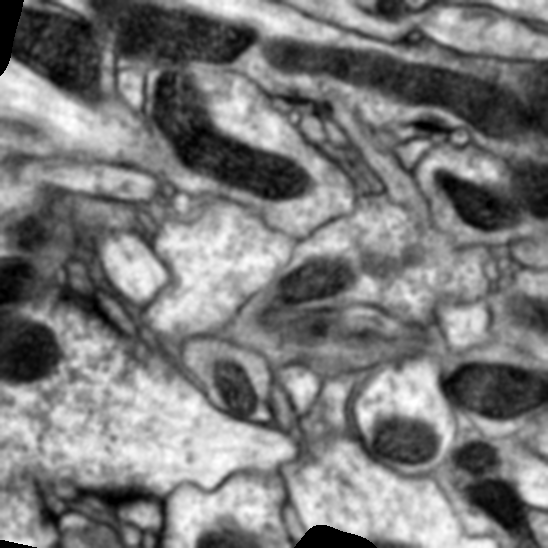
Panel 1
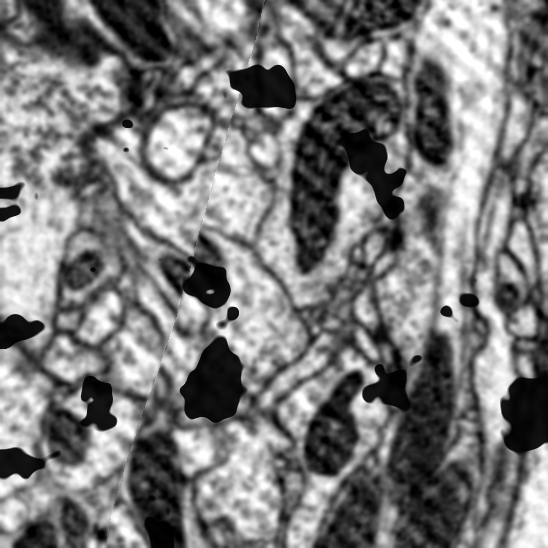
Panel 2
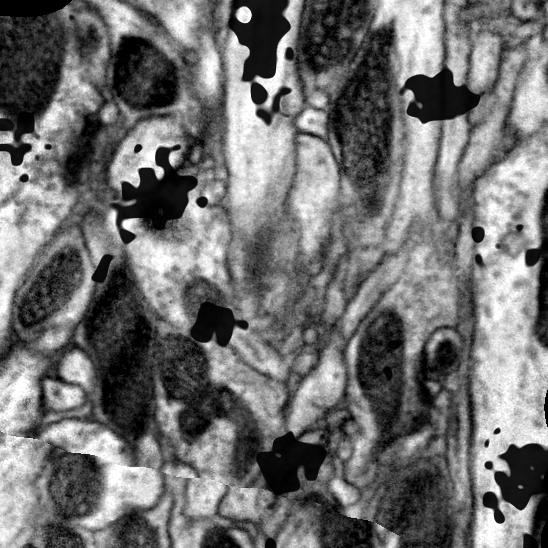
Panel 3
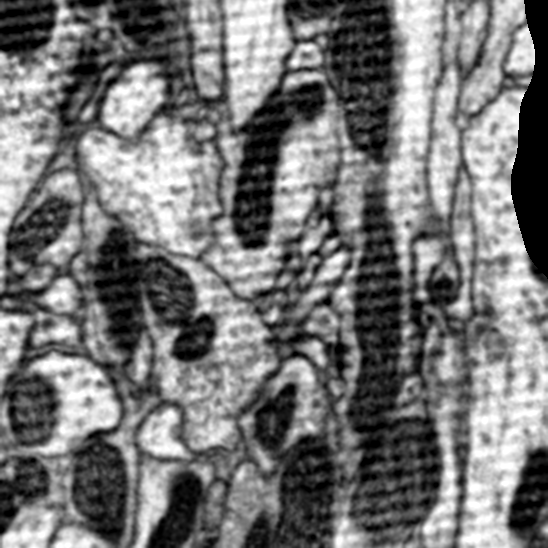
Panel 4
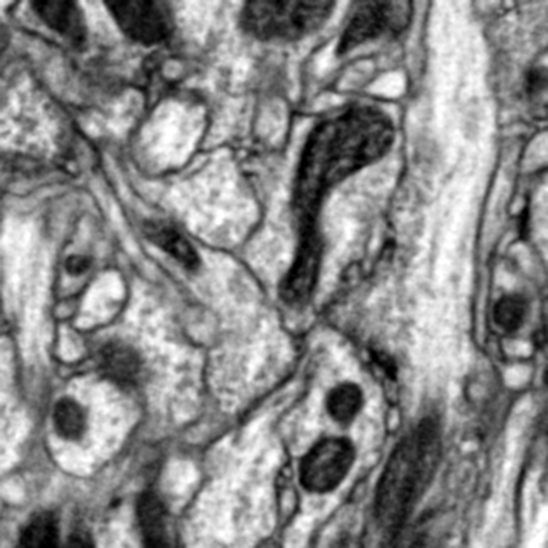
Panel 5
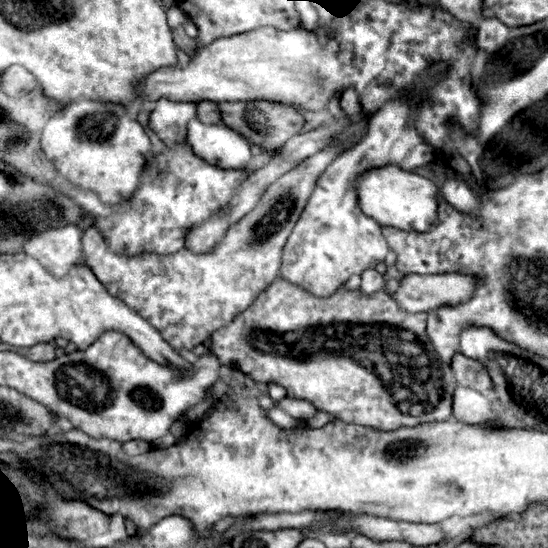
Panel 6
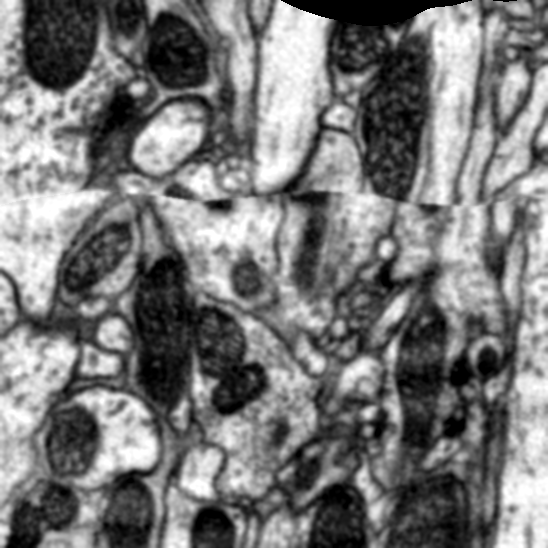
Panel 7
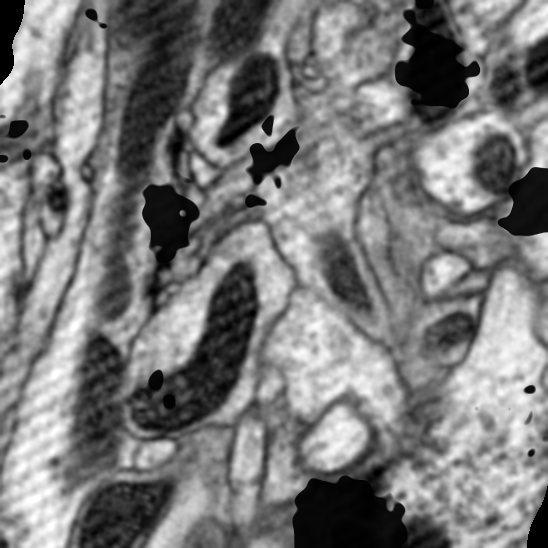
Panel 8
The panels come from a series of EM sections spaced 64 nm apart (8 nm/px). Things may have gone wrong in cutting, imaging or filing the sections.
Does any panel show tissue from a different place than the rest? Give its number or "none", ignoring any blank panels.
none

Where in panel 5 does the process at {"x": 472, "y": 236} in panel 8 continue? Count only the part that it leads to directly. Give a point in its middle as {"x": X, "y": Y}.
{"x": 71, "y": 347}

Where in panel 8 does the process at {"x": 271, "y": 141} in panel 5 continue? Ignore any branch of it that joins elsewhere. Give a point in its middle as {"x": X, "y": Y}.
{"x": 246, "y": 466}

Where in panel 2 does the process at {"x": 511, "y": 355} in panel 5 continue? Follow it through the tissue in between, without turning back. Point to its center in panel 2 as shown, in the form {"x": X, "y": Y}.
{"x": 524, "y": 324}

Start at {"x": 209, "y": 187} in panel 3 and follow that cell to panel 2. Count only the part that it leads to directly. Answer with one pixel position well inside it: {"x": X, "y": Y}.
{"x": 264, "y": 149}

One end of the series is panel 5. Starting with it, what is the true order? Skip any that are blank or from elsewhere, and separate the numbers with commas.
5, 6, 2, 8, 1, 4, 7, 3

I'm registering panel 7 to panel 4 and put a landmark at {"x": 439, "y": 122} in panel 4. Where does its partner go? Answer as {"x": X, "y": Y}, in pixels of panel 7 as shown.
{"x": 464, "y": 194}

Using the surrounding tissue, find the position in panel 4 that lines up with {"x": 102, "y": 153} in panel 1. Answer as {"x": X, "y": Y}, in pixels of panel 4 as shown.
{"x": 231, "y": 44}

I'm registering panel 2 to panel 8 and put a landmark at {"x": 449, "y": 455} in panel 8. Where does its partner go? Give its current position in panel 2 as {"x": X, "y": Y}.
{"x": 66, "y": 142}

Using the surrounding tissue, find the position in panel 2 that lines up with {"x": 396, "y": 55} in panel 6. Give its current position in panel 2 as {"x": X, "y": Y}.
{"x": 28, "y": 130}

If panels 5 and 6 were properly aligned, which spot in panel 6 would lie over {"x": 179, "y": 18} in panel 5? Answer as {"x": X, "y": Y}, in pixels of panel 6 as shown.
{"x": 508, "y": 189}

